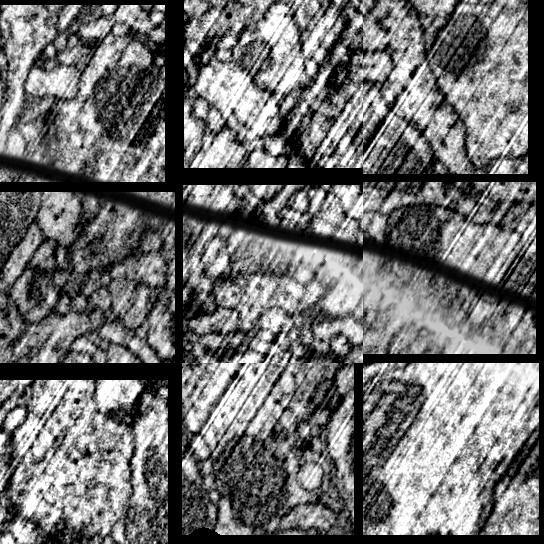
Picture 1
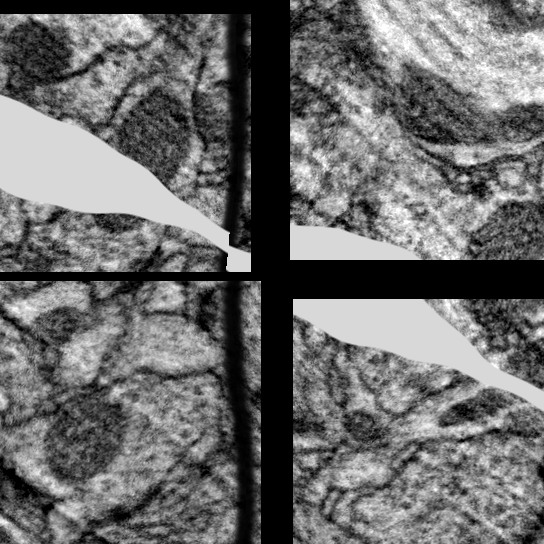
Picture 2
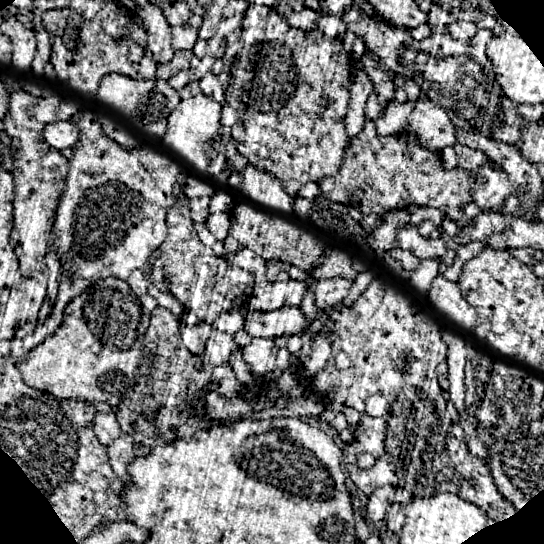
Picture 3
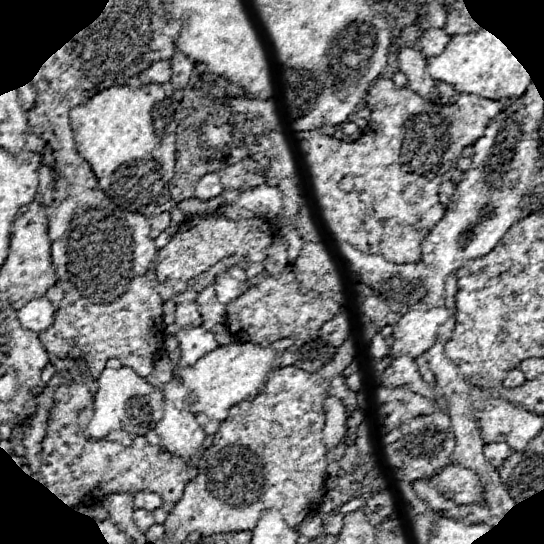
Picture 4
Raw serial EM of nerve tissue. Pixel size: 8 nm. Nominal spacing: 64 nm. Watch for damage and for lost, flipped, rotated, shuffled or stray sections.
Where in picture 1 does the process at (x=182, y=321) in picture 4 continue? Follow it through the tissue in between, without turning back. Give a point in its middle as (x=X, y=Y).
(x=299, y=201)

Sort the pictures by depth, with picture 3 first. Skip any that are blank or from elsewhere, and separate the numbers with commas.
3, 1, 2, 4

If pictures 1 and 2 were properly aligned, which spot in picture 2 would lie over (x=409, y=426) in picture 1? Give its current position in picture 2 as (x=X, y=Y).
(x=457, y=94)

